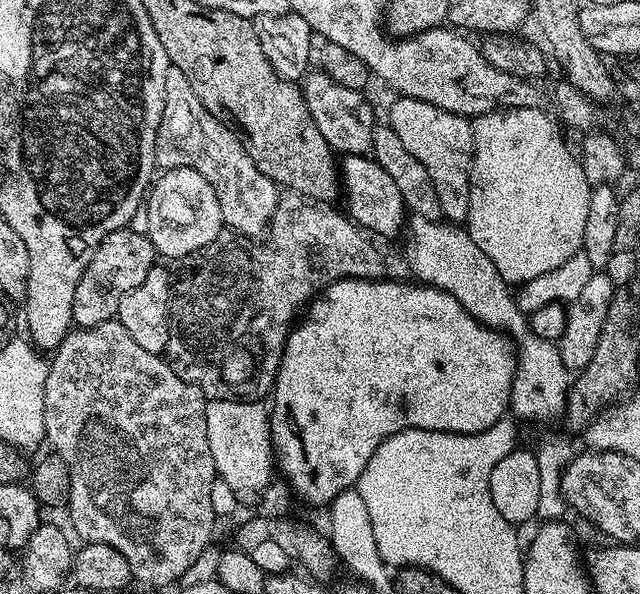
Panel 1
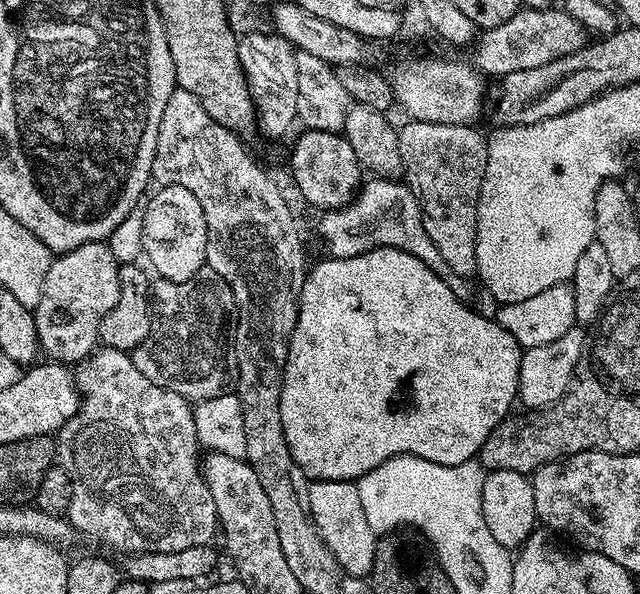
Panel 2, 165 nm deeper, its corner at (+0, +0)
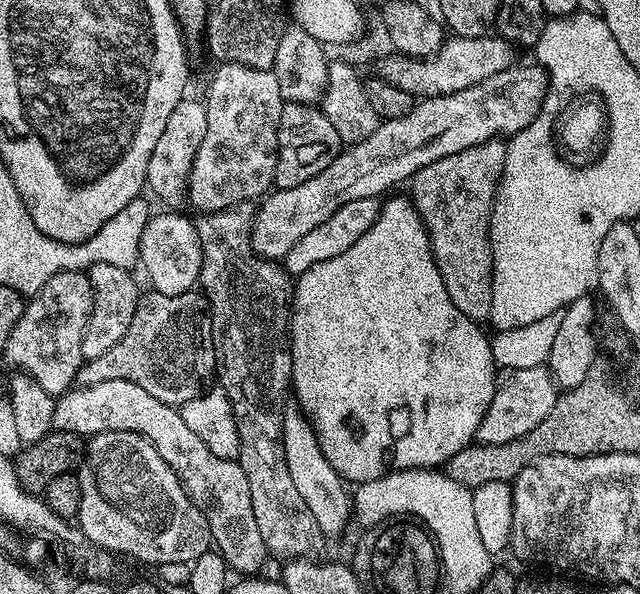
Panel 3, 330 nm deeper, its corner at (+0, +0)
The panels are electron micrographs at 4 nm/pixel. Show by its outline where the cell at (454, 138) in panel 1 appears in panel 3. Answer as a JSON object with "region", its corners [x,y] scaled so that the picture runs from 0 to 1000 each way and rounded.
{"region":[[[786,234],[761,236],[716,259],[684,266],[684,273],[672,273],[672,279],[659,279],[659,286],[653,286],[641,305],[641,335],[669,389],[681,446],[691,461],[691,475],[697,475],[697,495],[703,495],[703,508],[709,508],[709,515],[716,515],[728,535],[745,542],[763,539],[772,502],[769,409],[763,382],[769,372],[769,342],[775,338],[775,316],[791,279],[792,258],[794,246]]]}

